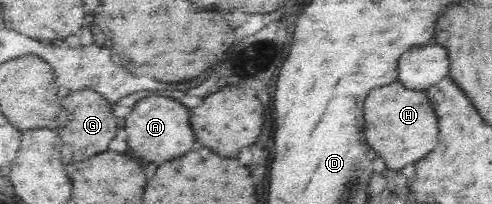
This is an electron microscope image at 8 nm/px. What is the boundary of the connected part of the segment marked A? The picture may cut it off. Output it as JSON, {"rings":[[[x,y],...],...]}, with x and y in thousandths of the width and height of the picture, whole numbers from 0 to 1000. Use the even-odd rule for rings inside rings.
{"rings":[[[305,466],[274,510],[266,564],[254,583],[258,672],[262,672],[262,730],[274,760],[295,760],[303,730],[319,740],[315,779],[307,799],[335,799],[343,779],[368,770],[380,740],[388,740],[388,711],[396,701],[396,662],[384,613],[384,534],[352,480],[327,475],[327,466]]]}

